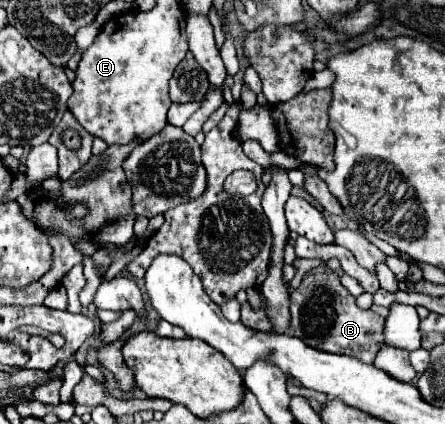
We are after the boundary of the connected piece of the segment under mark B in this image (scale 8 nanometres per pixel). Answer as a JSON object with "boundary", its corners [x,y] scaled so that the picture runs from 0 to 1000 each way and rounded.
{"boundary":[[[753,642],[694,646],[667,684],[654,684],[654,778],[699,821],[780,835],[829,858],[861,811],[861,745],[807,726]]]}

